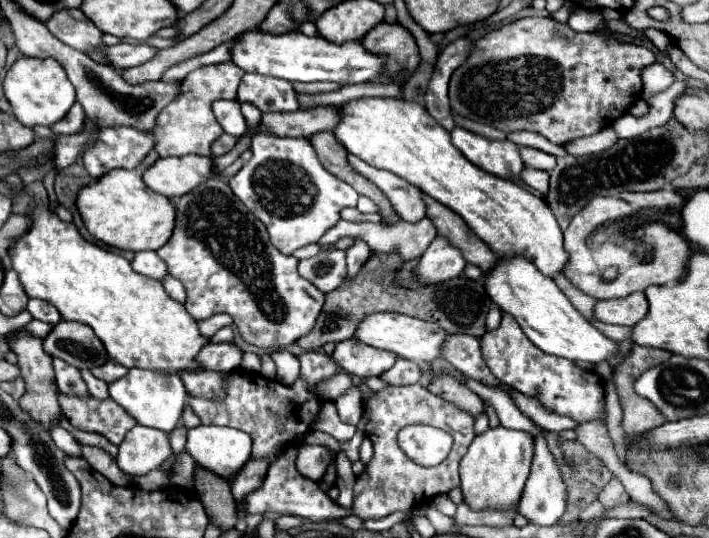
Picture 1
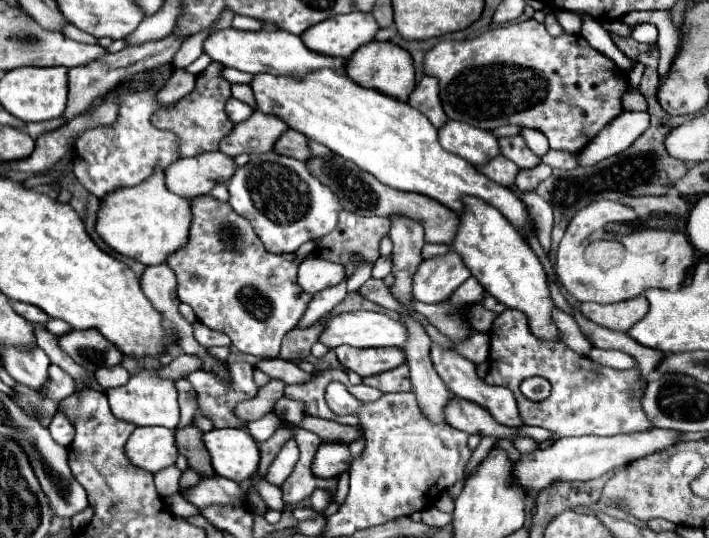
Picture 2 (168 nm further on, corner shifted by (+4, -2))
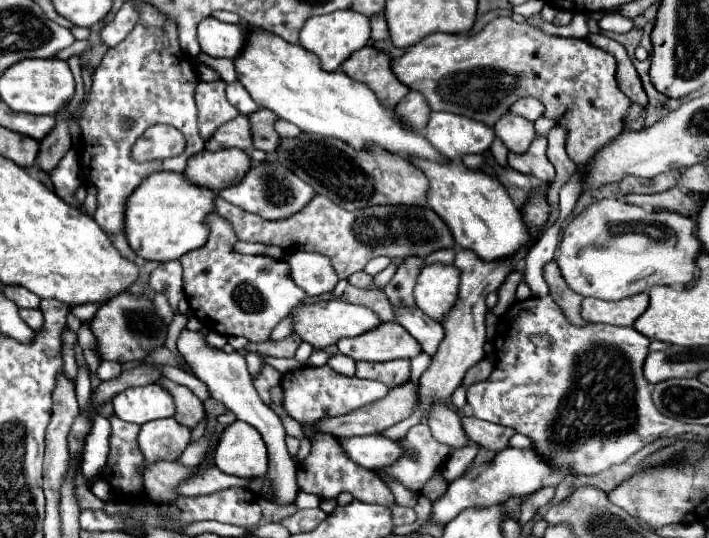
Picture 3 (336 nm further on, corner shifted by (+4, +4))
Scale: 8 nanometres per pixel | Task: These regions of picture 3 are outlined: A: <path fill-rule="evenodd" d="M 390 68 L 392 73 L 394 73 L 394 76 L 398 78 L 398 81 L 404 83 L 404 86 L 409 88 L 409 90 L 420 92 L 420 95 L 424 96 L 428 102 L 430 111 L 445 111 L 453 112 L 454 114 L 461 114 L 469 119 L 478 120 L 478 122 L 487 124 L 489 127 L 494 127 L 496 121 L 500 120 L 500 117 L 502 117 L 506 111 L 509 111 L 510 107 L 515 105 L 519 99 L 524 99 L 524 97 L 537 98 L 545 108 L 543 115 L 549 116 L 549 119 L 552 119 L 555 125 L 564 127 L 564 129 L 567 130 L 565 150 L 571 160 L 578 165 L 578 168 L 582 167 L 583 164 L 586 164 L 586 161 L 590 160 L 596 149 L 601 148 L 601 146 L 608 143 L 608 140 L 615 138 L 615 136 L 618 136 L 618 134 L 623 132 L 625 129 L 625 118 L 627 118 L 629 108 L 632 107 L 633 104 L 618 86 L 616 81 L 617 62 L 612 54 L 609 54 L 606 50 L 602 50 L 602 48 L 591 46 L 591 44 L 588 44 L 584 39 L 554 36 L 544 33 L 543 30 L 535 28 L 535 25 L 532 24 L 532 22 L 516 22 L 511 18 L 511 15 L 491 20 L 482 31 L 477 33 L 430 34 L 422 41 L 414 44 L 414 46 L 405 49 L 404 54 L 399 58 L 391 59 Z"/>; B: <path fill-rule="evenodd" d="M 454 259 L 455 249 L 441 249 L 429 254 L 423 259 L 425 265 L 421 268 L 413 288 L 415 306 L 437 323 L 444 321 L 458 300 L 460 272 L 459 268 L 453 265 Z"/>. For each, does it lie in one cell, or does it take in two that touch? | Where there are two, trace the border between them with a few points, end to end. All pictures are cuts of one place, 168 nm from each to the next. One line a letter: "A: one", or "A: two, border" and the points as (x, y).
A: one
B: two, border (425, 265), (434, 262), (452, 265)

